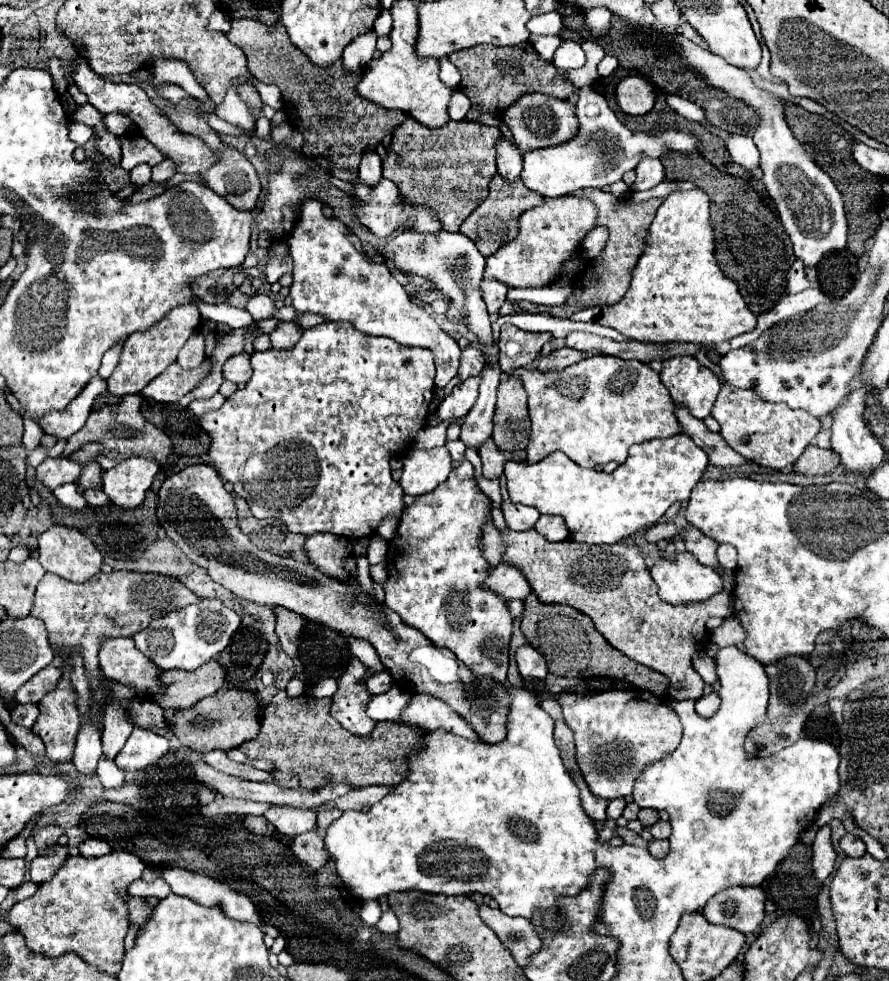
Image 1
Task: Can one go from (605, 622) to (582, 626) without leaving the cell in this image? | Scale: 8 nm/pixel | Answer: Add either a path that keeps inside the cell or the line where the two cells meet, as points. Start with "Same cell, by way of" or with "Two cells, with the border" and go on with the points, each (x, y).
Two cells, with the border (550, 604), (568, 605), (589, 616), (592, 622), (594, 622), (595, 627), (600, 631), (600, 634), (616, 650), (620, 650), (622, 654), (627, 656)

